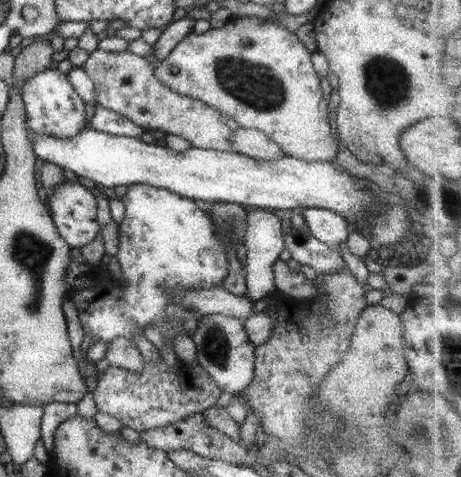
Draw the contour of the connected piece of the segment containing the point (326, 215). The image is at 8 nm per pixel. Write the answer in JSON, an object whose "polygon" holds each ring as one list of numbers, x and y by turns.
{"polygon":[[301,208,300,213,309,234,319,242,324,242,328,246,345,243,347,220,341,215,324,208]]}

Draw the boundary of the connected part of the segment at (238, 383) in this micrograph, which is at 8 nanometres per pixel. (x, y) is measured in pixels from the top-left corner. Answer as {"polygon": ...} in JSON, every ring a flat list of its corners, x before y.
{"polygon":[[221,314,205,315,197,321,190,336,195,345,196,362,205,369,221,392,241,392,253,378,254,347,244,331,243,320]]}

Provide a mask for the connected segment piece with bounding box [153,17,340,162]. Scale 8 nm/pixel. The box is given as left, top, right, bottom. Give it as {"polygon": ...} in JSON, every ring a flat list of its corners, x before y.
{"polygon":[[255,17,231,18,226,24,219,29,209,29,199,35,191,32,187,36,183,36,180,42,173,48,173,51,162,61,154,64,153,75,157,80,161,81,161,85,169,87,170,91,177,94,201,101,211,105,223,117,231,117,239,127,254,129,265,136,268,136,286,156,293,156,299,160,307,160,309,162,327,162,332,161,337,154,340,143,331,137,330,120,327,114,328,99,322,94,319,86,319,76,313,70,310,62,310,53,303,47,303,44,297,39,295,34,280,28,270,20,263,20]]}

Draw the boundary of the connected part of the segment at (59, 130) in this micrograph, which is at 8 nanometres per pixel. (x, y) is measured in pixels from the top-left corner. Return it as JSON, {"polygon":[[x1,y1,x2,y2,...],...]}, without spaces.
{"polygon":[[56,68,44,69,35,76,27,78,25,82,21,82,21,86,11,79,10,86,13,85,15,91,21,95,21,103,25,109,25,127,34,135,70,139,85,129,84,102,69,84,68,74,63,74]]}

